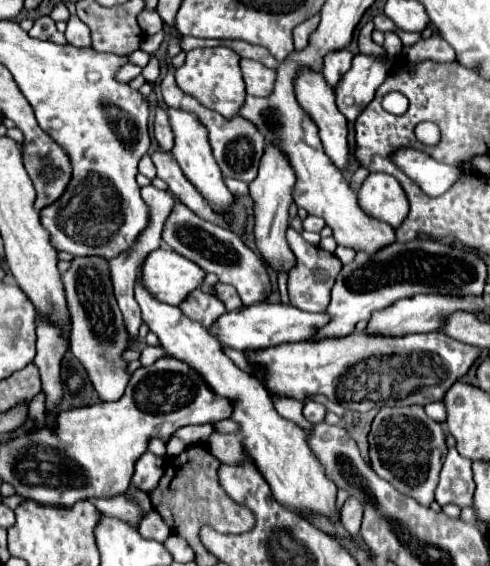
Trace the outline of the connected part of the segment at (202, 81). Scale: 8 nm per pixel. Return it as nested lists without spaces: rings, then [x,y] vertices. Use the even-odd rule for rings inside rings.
[[[226,46],[194,48],[186,54],[186,62],[176,70],[176,74],[174,74],[176,84],[184,92],[198,98],[204,106],[220,112],[224,118],[232,118],[238,114],[240,106],[244,104],[244,96],[246,96],[238,62],[240,62],[240,56]]]

